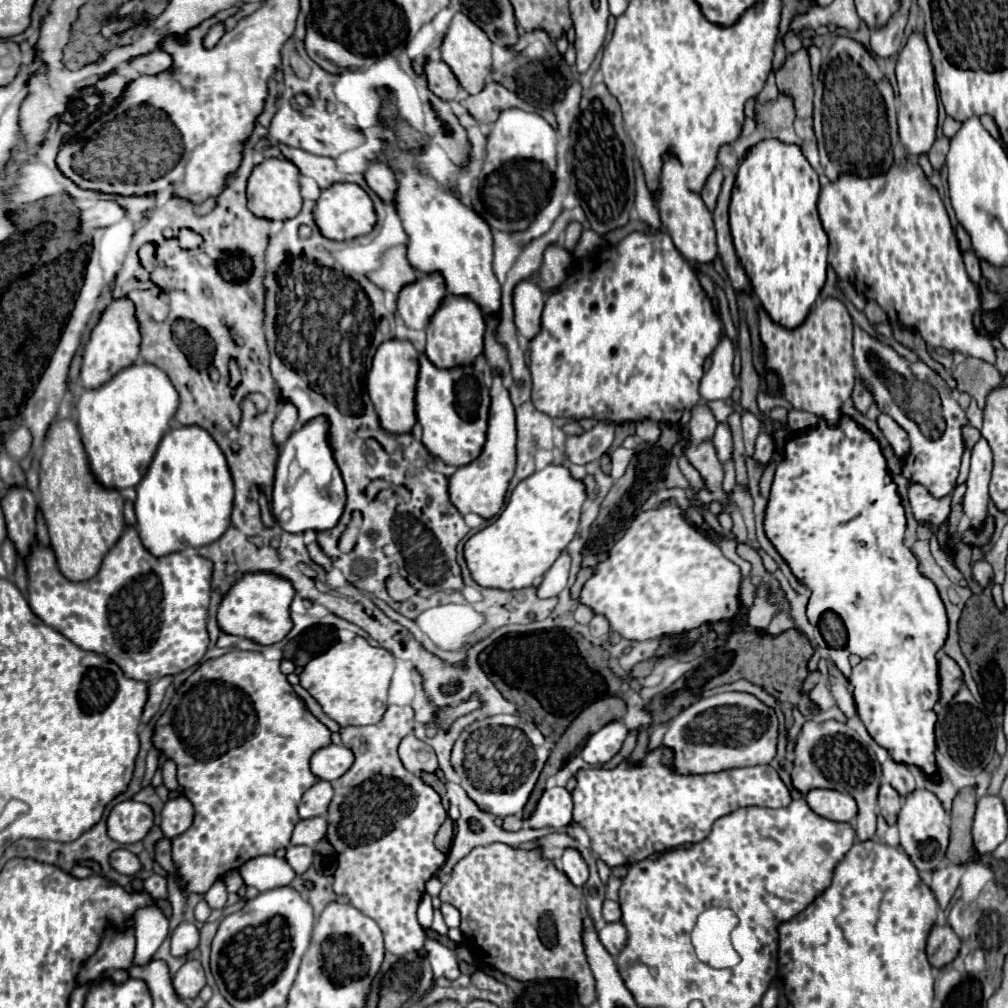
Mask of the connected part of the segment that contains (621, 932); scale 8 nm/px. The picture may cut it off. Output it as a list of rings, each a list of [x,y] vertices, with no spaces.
[[[614,922],[614,924],[606,924],[602,930],[598,930],[598,936],[604,944],[604,948],[616,958],[620,954],[620,950],[626,946],[628,940],[628,932],[624,928],[622,922]]]

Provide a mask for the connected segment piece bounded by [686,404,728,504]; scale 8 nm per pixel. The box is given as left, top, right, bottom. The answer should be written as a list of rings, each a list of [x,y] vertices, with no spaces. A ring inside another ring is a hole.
[[[696,404],[692,408],[692,414],[688,420],[688,428],[692,434],[692,446],[686,456],[706,482],[706,488],[698,492],[698,498],[704,504],[710,504],[712,500],[720,500],[722,504],[726,504],[726,500],[728,500],[728,496],[722,492],[724,472],[716,458],[716,450],[712,446],[712,436],[714,436],[716,424],[718,422],[706,404]]]

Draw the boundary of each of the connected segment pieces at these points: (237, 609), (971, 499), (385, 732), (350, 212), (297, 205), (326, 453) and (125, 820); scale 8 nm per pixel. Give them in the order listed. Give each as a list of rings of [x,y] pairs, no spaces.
[[[244,574],[244,578],[240,578],[240,582],[228,590],[224,602],[220,602],[218,624],[224,632],[250,638],[262,646],[276,644],[292,628],[290,602],[294,594],[292,584],[284,578],[276,578],[274,574]]]
[[[980,438],[972,448],[970,474],[966,480],[966,494],[962,498],[962,508],[966,516],[970,516],[972,528],[980,528],[984,518],[988,516],[988,482],[992,472],[992,450],[984,438]]]
[[[388,706],[384,718],[382,718],[378,724],[372,724],[372,726],[348,726],[348,730],[340,730],[340,734],[342,734],[342,744],[348,746],[348,748],[354,752],[356,760],[354,760],[352,768],[350,768],[342,778],[338,778],[338,780],[332,782],[332,786],[334,786],[334,798],[332,798],[330,808],[328,808],[328,840],[330,840],[330,844],[334,846],[334,850],[338,852],[338,868],[336,868],[336,872],[334,872],[334,892],[336,892],[338,896],[348,896],[348,898],[350,898],[350,904],[352,904],[354,908],[358,908],[362,914],[370,916],[370,918],[380,926],[380,930],[382,930],[382,934],[384,934],[384,946],[386,946],[386,950],[392,952],[392,954],[396,954],[396,956],[402,956],[402,954],[408,954],[408,952],[418,952],[418,950],[424,946],[426,932],[420,928],[420,924],[418,924],[418,920],[416,920],[416,908],[418,908],[418,902],[420,902],[420,898],[422,898],[422,894],[424,894],[424,884],[426,884],[426,880],[430,880],[430,878],[434,876],[434,872],[436,872],[436,870],[444,864],[444,860],[446,860],[446,856],[444,856],[440,850],[436,850],[436,846],[434,846],[434,834],[438,832],[438,828],[440,828],[442,822],[446,820],[446,810],[444,810],[444,806],[442,806],[442,802],[440,802],[440,796],[438,796],[438,792],[436,792],[434,788],[430,788],[428,784],[424,784],[422,778],[418,778],[418,776],[414,776],[412,772],[408,772],[408,770],[402,766],[402,762],[400,762],[400,758],[398,758],[398,752],[396,752],[400,740],[402,740],[404,736],[408,736],[408,734],[412,732],[412,728],[414,728],[414,710],[412,710],[410,706]]]
[[[332,184],[330,188],[322,190],[314,208],[314,220],[324,238],[352,240],[356,236],[368,234],[374,228],[376,212],[370,196],[358,184]]]
[[[268,158],[262,164],[258,164],[248,180],[248,208],[250,208],[250,212],[254,216],[266,218],[266,220],[290,220],[290,218],[294,218],[302,208],[298,178],[300,178],[300,172],[288,160]]]
[[[316,416],[306,424],[298,426],[288,440],[280,446],[280,456],[276,464],[272,514],[276,522],[286,532],[306,532],[306,530],[330,530],[336,526],[344,512],[346,492],[340,468],[334,460],[334,452],[328,442],[330,422],[326,416]]]
[[[126,800],[108,814],[108,836],[120,844],[140,842],[154,824],[154,812],[148,804]]]

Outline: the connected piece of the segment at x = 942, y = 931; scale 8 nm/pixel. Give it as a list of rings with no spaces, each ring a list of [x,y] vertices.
[[[934,926],[928,936],[928,960],[934,968],[948,966],[960,950],[960,938],[950,926]]]

